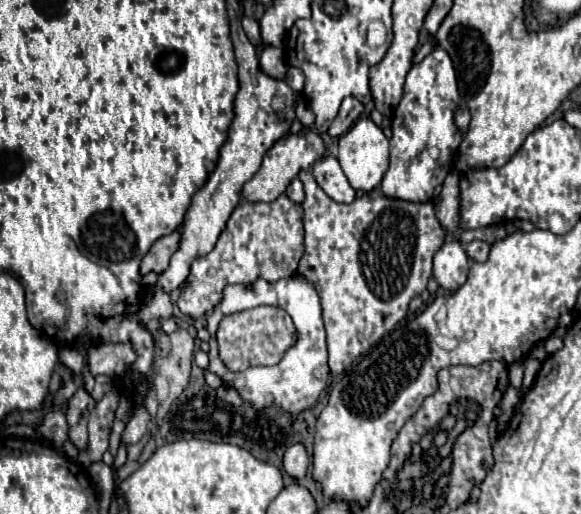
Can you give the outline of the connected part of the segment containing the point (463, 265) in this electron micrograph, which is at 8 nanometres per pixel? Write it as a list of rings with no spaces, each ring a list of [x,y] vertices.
[[[448,241],[434,255],[434,279],[446,291],[456,291],[468,277],[468,255],[458,241]]]

